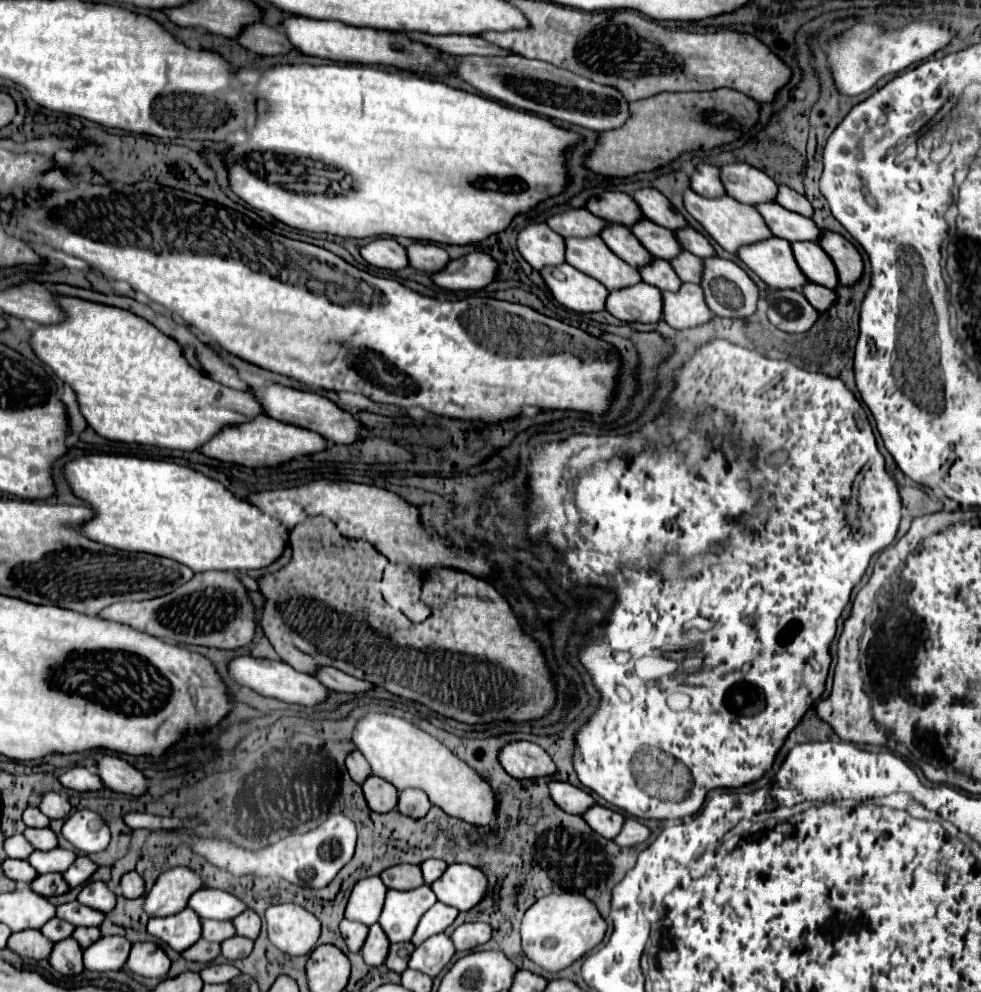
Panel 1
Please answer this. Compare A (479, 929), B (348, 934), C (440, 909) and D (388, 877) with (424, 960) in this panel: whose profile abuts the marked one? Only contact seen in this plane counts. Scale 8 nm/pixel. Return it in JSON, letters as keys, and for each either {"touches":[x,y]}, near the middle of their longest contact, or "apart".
{"A":{"touches":[452,944]},"B":"apart","C":{"touches":[428,937]},"D":"apart"}

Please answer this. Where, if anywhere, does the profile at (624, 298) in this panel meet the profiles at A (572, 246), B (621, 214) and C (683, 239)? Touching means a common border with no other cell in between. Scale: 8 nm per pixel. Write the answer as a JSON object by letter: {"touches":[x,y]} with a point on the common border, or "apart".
{"A":{"touches":[625,287]},"B":"apart","C":"apart"}

